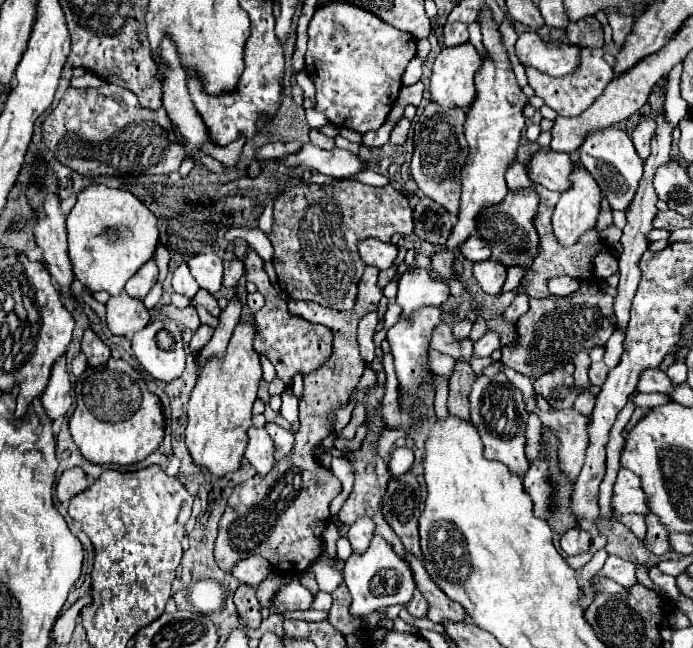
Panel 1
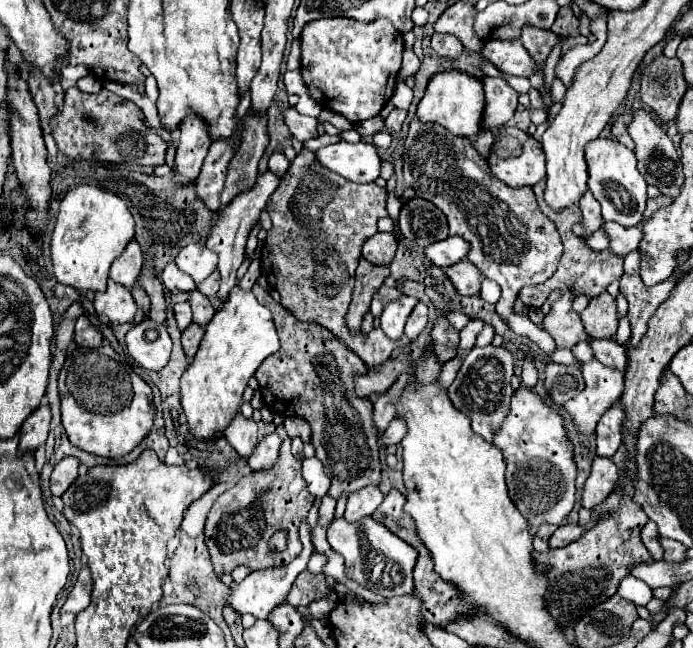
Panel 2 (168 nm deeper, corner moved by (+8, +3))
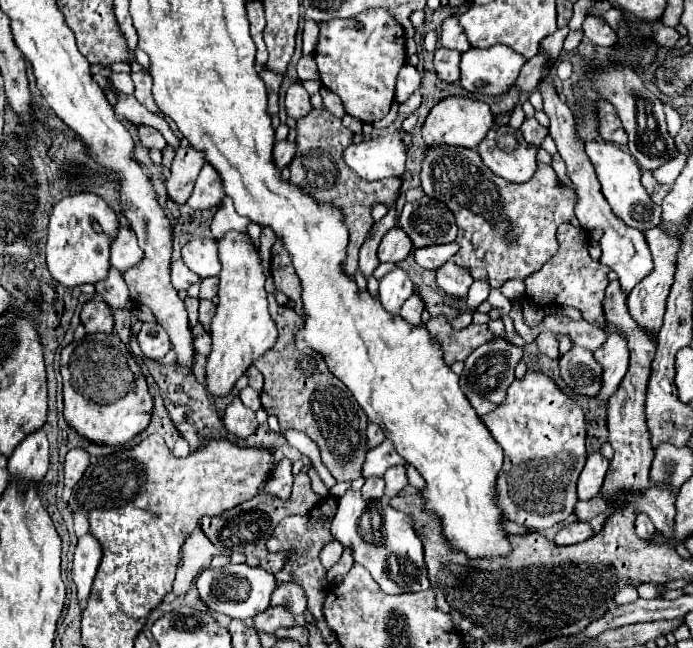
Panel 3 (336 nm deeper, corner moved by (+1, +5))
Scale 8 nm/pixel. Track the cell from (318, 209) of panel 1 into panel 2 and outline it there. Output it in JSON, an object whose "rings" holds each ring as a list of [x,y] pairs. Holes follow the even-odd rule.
{"rings":[[[303,149],[265,207],[273,227],[269,229],[261,251],[261,271],[279,293],[281,305],[297,319],[317,321],[327,327],[367,365],[387,361],[399,345],[399,341],[391,343],[381,329],[373,329],[367,339],[363,335],[353,339],[345,327],[345,313],[355,287],[361,245],[377,233],[377,221],[387,217],[385,199],[385,187],[377,183],[351,183],[321,167],[315,161],[315,153]]]}

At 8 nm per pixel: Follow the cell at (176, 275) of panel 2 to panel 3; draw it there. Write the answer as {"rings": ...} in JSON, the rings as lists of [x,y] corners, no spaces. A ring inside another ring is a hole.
{"rings":[[[174,261],[172,263],[172,285],[178,289],[178,291],[182,291],[182,289],[188,289],[192,283],[196,283],[198,281],[198,275],[196,273],[192,273],[186,265],[184,265],[184,261]]]}

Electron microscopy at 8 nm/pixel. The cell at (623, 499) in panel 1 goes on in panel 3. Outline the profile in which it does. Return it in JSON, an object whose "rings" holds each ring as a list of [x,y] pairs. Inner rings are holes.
{"rings":[[[592,453],[586,459],[586,465],[578,477],[578,499],[588,501],[590,497],[594,497],[600,489],[602,489],[602,481],[604,475],[608,471],[608,459],[602,453]]]}

